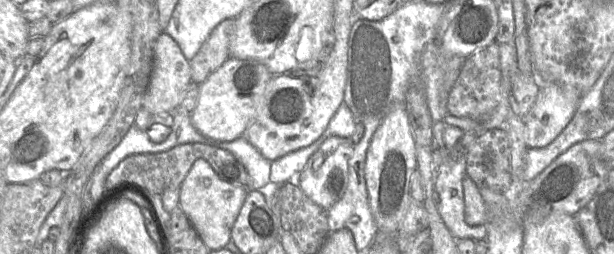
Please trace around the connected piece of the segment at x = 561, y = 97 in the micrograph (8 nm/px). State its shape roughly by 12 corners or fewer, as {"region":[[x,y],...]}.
{"region":[[533,75],[539,93],[522,118],[528,148],[553,142],[581,96]]}

